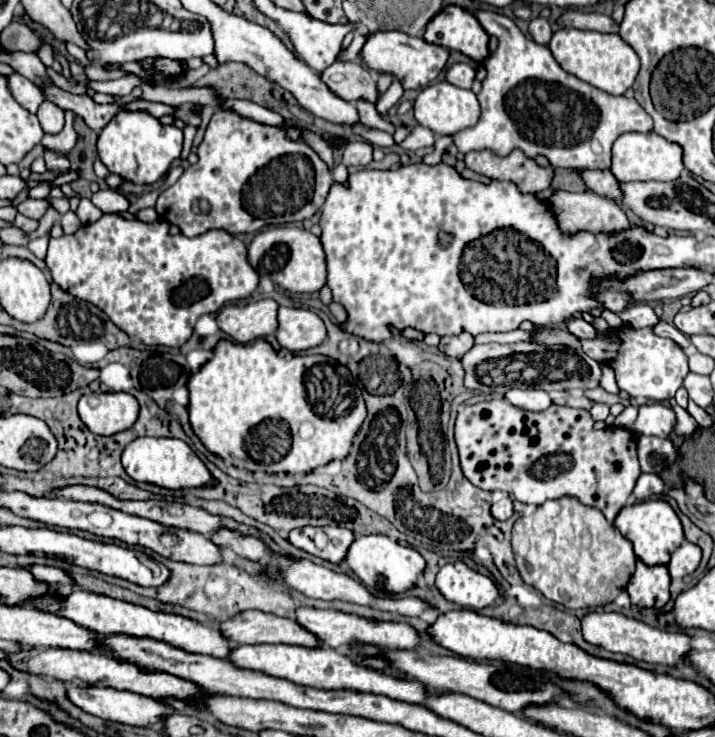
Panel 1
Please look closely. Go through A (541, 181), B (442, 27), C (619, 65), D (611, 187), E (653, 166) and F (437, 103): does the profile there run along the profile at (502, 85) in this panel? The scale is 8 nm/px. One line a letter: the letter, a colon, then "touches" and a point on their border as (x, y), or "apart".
A: touches (502, 155)
B: touches (480, 25)
C: touches (578, 77)
D: touches (595, 169)
E: touches (619, 136)
F: touches (476, 121)

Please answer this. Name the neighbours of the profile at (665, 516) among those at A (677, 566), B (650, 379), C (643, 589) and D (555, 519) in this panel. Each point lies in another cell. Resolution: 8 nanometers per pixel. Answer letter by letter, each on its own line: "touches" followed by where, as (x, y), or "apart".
A: touches (674, 551)
B: apart
C: touches (651, 565)
D: touches (626, 538)

